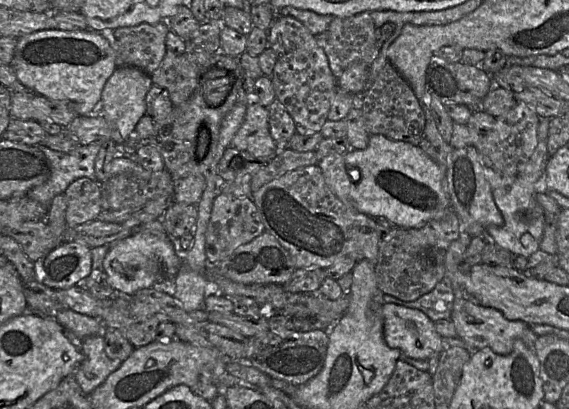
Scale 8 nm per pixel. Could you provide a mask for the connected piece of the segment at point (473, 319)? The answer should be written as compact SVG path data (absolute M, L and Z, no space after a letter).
M455 287L455 300L449 319L455 325L457 337L463 340L471 349L490 348L498 355L508 355L511 353L514 342L518 339L532 349L538 337L527 323L510 321L500 311L479 305L469 298L460 287Z

